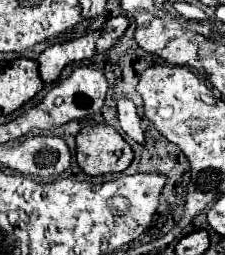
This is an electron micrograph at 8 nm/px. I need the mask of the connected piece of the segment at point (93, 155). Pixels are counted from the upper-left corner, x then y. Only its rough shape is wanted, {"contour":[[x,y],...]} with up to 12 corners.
{"contour":[[110,125],[76,137],[78,167],[120,173],[132,149]]}

